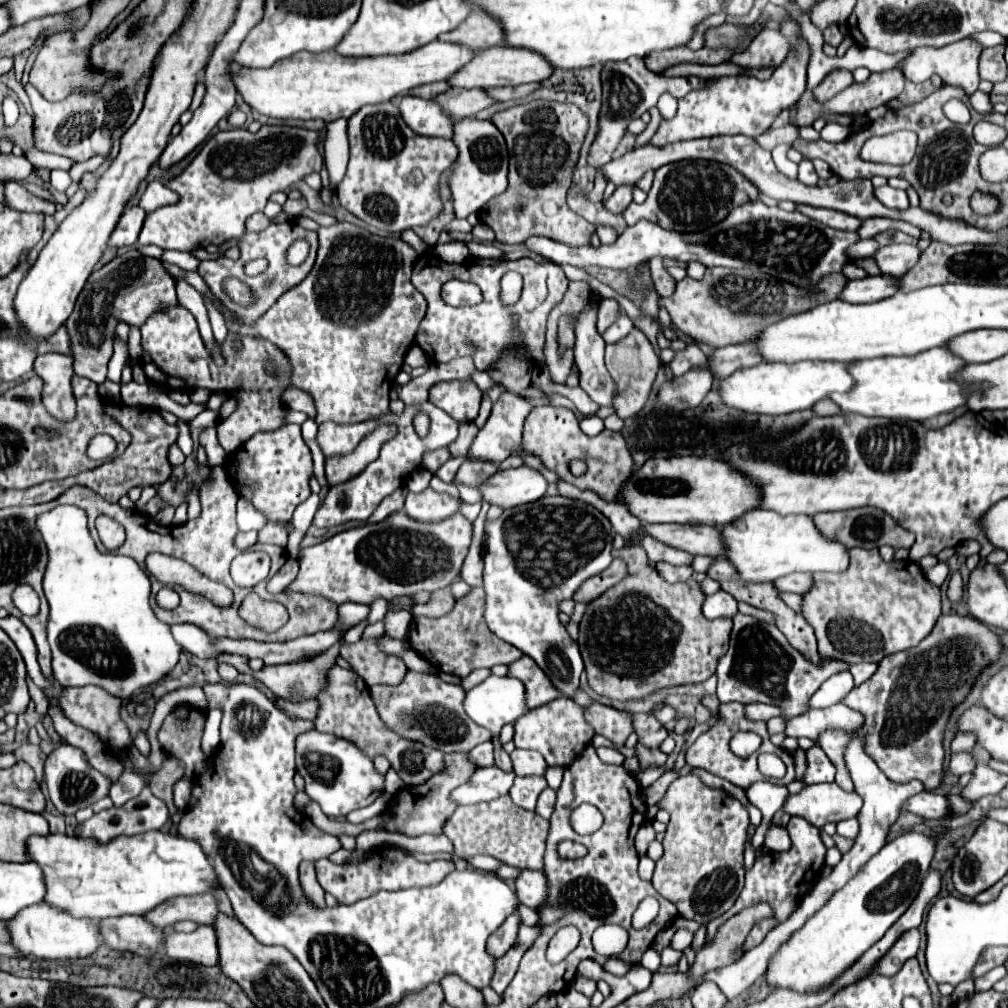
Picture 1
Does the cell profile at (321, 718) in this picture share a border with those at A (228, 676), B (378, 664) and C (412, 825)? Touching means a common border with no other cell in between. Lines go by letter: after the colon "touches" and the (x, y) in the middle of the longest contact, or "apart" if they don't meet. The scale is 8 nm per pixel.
A: apart
B: touches (360, 677)
C: touches (430, 775)

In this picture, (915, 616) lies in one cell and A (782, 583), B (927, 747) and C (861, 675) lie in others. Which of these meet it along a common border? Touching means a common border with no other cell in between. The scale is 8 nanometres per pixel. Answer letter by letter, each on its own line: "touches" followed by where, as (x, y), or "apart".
A: touches (810, 585)
B: touches (917, 644)
C: touches (862, 662)

